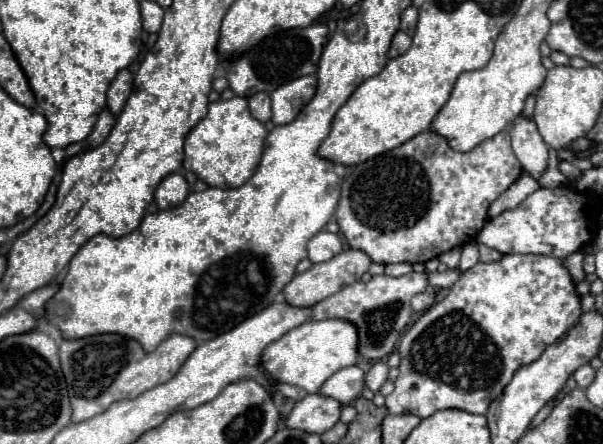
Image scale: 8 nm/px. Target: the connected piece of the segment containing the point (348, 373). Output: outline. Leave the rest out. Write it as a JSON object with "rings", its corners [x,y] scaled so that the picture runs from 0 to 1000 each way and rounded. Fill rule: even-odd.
{"rings":[[[584,822],[557,836],[531,876],[534,890],[561,899],[567,912],[587,903],[604,872],[604,840],[597,827]]]}

